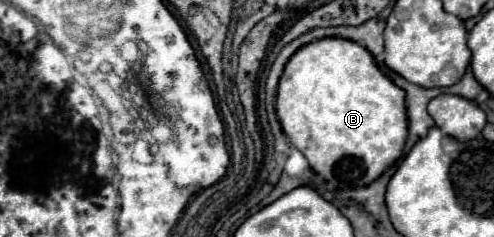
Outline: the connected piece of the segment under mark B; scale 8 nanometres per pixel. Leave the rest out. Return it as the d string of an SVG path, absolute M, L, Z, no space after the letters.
M324 37L300 47L286 63L278 85L276 113L286 137L304 153L310 167L336 189L352 189L372 183L402 157L408 131L404 95L376 67L366 47L342 37Z

